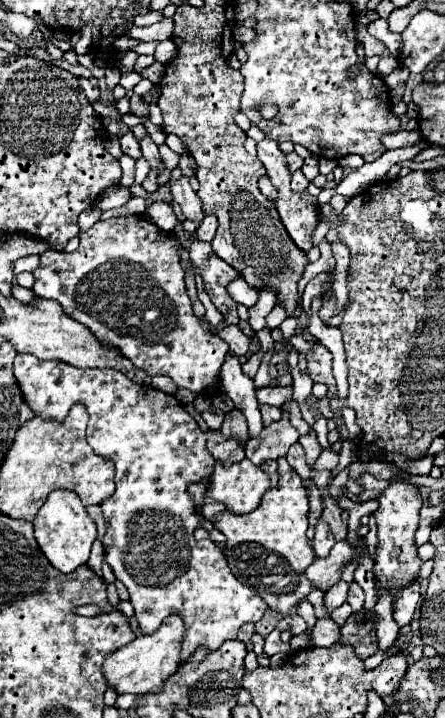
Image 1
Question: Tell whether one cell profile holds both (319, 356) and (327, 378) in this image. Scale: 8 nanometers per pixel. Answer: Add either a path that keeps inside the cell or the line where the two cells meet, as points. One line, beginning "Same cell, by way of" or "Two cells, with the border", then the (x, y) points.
Same cell, by way of (324, 366)

